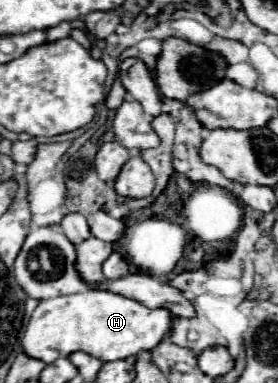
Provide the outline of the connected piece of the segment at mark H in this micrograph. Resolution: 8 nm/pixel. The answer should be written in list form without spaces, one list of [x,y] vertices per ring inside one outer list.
[[[93,289],[39,301],[27,323],[21,347],[25,355],[43,363],[51,363],[57,357],[67,357],[75,351],[89,353],[101,361],[115,361],[135,357],[139,351],[151,351],[161,343],[169,329],[171,313],[167,309],[149,309],[121,295]]]

